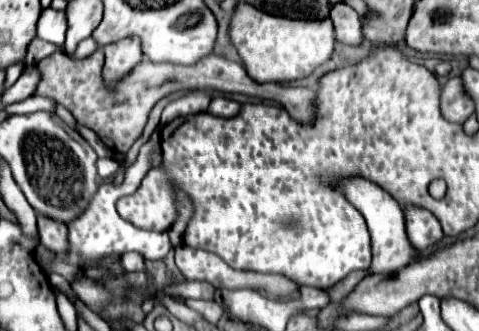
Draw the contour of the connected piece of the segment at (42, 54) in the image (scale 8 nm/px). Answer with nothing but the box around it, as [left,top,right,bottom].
[25,38,57,64]

